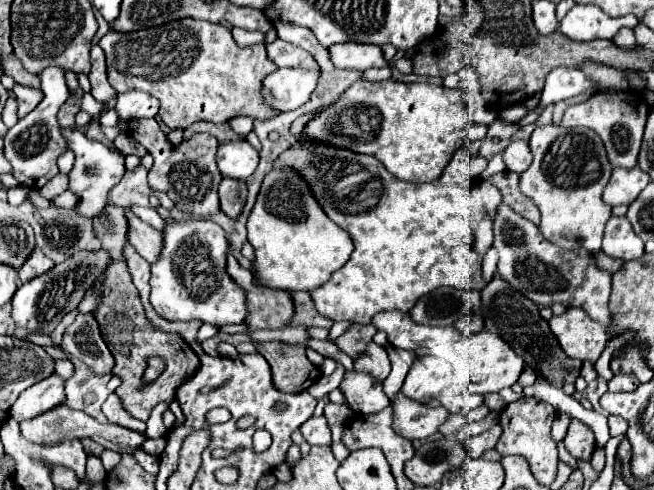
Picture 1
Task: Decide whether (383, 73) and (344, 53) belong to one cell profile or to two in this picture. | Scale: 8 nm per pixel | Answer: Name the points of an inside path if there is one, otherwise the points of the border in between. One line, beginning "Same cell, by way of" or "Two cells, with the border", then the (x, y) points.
Two cells, with the border (361, 72), (364, 71), (364, 69), (369, 69), (372, 67), (382, 68), (385, 66), (389, 66)

